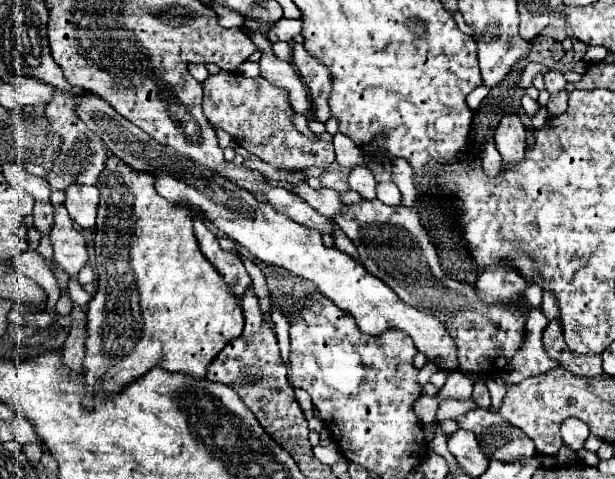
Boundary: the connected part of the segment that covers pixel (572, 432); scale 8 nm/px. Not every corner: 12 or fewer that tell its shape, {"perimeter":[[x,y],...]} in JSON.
{"perimeter":[[575,418],[561,426],[563,444],[573,452],[589,436],[587,424]]}

